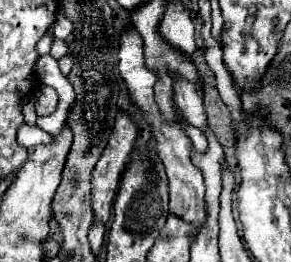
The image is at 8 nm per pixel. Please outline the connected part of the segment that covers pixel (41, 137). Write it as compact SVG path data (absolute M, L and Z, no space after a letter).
M25 122L17 133L17 140L24 147L33 149L36 145L51 143L53 141L53 136L50 136L38 126L30 125Z

